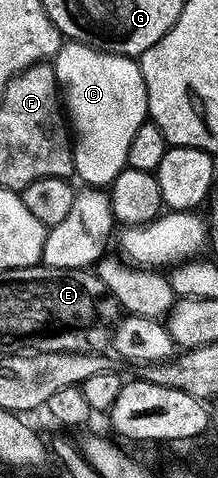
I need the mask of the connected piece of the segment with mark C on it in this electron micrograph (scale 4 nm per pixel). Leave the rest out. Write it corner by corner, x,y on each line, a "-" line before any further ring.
76,43
62,44
55,58
57,84
63,94
63,105
71,122
71,133
75,138
73,147
73,168
76,176
85,180
89,187
109,187
129,164
131,142
135,139
139,127
143,127
149,117
149,96
141,66
134,58
116,57
102,53
86,45

